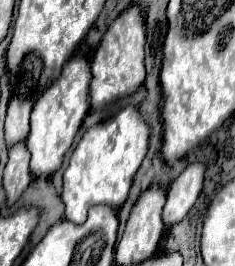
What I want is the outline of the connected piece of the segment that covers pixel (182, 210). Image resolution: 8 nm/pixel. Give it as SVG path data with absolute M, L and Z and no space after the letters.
M200 162L188 164L184 168L184 172L170 184L168 200L166 200L164 214L162 214L166 226L174 226L186 218L186 214L194 206L196 198L200 196L204 172L206 172L204 164L200 164Z

